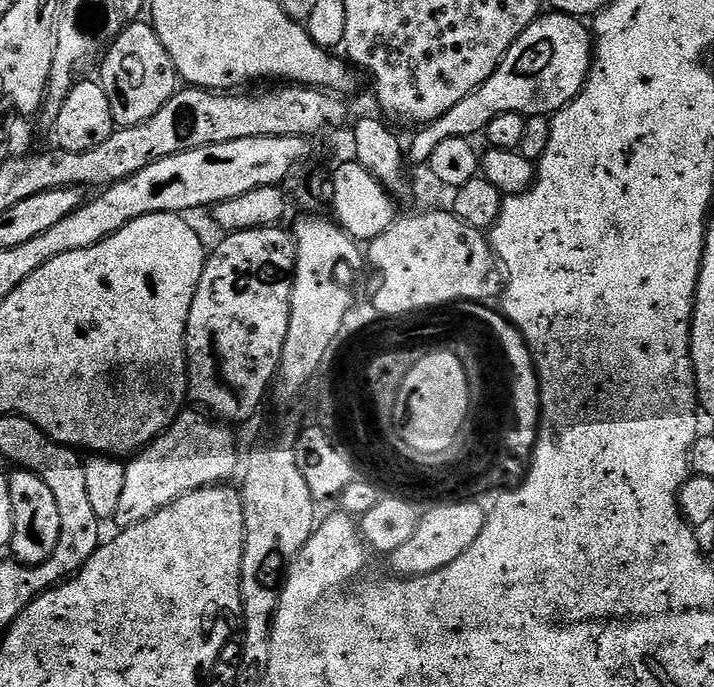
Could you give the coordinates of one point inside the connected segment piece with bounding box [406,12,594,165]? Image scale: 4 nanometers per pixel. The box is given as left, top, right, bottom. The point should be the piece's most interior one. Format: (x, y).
(547, 67)

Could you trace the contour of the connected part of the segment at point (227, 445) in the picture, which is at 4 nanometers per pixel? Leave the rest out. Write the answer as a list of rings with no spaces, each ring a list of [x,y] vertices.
[[[191,410],[181,412],[180,417],[171,424],[167,432],[157,436],[148,447],[140,449],[124,464],[126,483],[123,486],[118,501],[118,510],[114,517],[117,529],[129,528],[158,514],[158,510],[162,510],[166,506],[170,506],[170,502],[182,498],[182,494],[190,494],[199,488],[223,485],[227,481],[224,479],[235,470],[236,440],[232,437],[233,429],[209,418],[203,411],[192,411],[196,412],[191,412]]]

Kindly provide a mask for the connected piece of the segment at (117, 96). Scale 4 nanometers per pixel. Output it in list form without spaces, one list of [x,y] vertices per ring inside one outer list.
[[[132,22],[121,28],[113,44],[107,45],[99,61],[98,82],[110,102],[112,123],[116,128],[129,128],[146,123],[178,90],[176,67],[162,46],[162,38],[153,30],[151,23]]]

